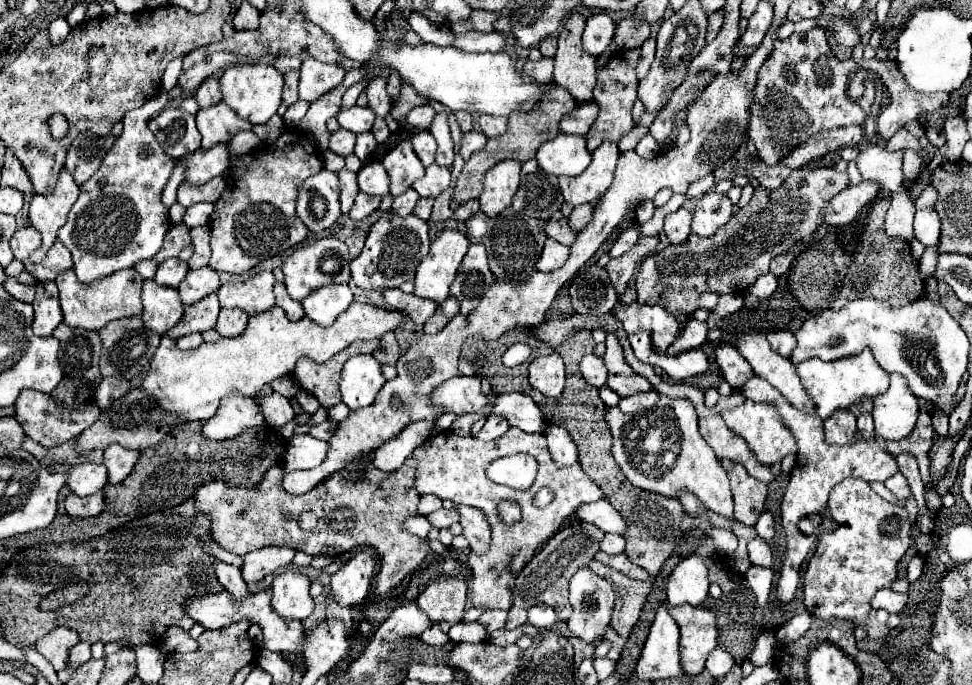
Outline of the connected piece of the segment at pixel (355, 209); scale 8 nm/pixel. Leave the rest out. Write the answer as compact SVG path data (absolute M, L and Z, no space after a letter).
M360 191L360 193L356 195L356 199L354 199L354 205L352 205L348 217L354 219L354 221L360 221L360 219L368 217L372 211L376 211L378 205L380 205L380 199L370 197L370 195L366 195L366 193Z

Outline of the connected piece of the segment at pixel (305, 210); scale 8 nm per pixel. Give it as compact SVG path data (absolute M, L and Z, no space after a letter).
M322 169L300 185L296 213L312 233L328 229L340 217L338 193L338 175L328 169Z

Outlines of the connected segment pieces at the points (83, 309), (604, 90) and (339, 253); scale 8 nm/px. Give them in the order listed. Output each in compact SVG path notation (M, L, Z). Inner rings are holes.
M72 269L62 271L54 279L54 283L60 289L60 305L62 305L62 313L64 313L64 323L70 327L82 327L88 331L98 331L114 319L122 319L128 315L140 315L142 313L142 301L140 301L142 281L144 279L134 269L118 271L112 277L104 277L100 281L90 283L90 285L80 283Z
M622 49L608 61L606 67L598 71L598 81L594 87L594 103L600 107L600 115L592 123L588 135L586 135L586 147L592 153L598 149L600 143L612 141L618 143L624 133L628 133L632 125L632 105L636 101L636 89L638 89L638 77L636 77L636 63L640 57L640 49Z
M326 237L326 239L318 239L312 245L304 245L300 249L296 249L282 265L284 271L284 285L288 289L288 295L294 301L302 301L306 299L312 291L324 287L326 283L348 283L350 281L350 257L348 257L348 247L334 239L334 237Z

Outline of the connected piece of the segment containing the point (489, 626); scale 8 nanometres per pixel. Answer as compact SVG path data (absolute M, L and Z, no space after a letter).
M496 609L496 611L486 611L486 613L482 613L482 615L478 617L478 623L482 623L488 633L492 633L492 631L504 629L504 627L506 627L506 619L508 619L506 613L500 611L500 609Z

